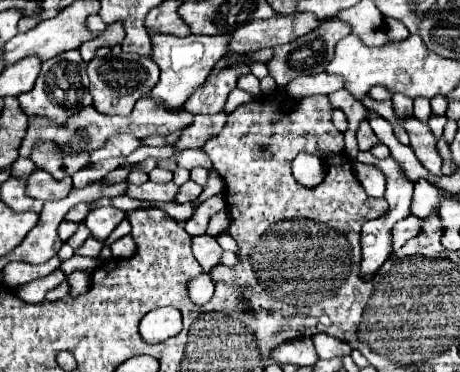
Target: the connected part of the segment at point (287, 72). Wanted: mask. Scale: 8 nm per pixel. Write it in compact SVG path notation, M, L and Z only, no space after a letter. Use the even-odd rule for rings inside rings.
M333 18L329 22L319 24L315 30L311 30L309 34L293 40L289 44L275 46L273 48L273 58L267 62L269 74L273 76L273 80L277 82L277 86L287 86L293 78L297 78L301 74L319 74L319 72L323 72L325 66L333 60L333 52L335 52L337 42L341 38L345 38L349 32L351 32L351 28L345 26L345 22Z

